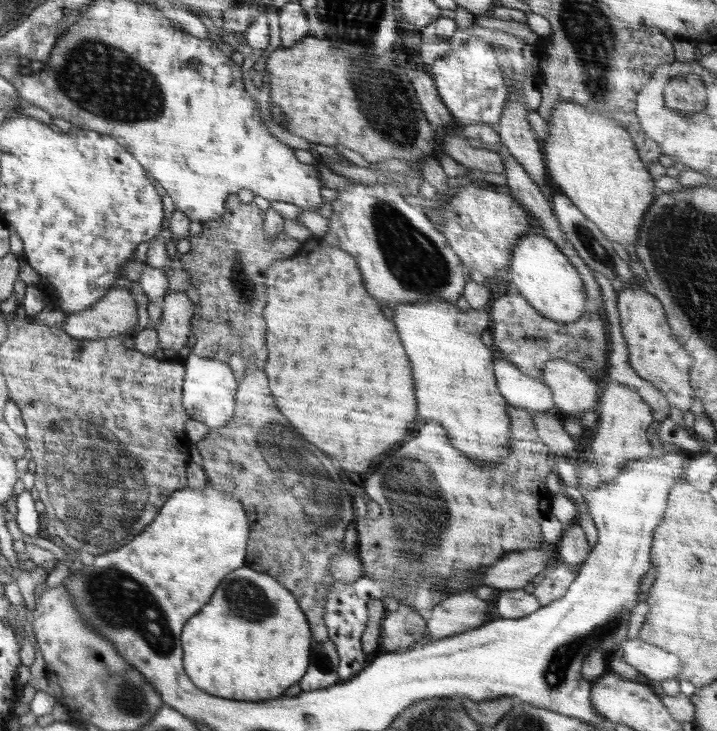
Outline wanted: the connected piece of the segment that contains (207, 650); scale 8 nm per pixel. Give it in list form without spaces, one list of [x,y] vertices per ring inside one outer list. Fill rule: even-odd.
[[[244,565],[229,572],[210,602],[186,621],[181,644],[185,673],[196,688],[228,700],[260,702],[284,696],[286,688],[304,678],[313,639],[294,595],[268,574]]]

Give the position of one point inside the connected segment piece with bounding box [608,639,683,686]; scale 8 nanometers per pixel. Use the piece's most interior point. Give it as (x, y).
(657, 665)

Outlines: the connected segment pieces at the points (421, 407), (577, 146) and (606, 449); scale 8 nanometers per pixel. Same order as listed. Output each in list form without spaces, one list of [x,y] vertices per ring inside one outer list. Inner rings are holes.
[[[419,300],[419,302],[407,302],[407,304],[399,304],[394,308],[394,322],[396,322],[396,330],[400,334],[400,340],[404,344],[404,350],[412,362],[412,374],[414,374],[414,382],[416,382],[416,400],[418,400],[418,414],[426,420],[436,420],[440,422],[446,432],[448,432],[448,440],[454,448],[458,448],[460,452],[464,452],[468,458],[472,460],[478,460],[482,464],[496,464],[500,458],[504,458],[510,450],[508,442],[510,442],[510,418],[506,412],[508,404],[506,400],[499,394],[497,388],[497,380],[494,375],[494,352],[488,349],[484,343],[482,343],[481,334],[486,329],[490,329],[491,318],[489,315],[490,305],[488,307],[479,309],[468,309],[468,311],[462,311],[460,307],[457,307],[454,302],[446,302],[445,300]]]
[[[573,100],[559,102],[546,122],[550,137],[541,143],[550,183],[562,191],[608,240],[612,240],[619,251],[624,253],[634,249],[642,217],[655,201],[658,190],[654,186],[649,170],[640,160],[629,132],[610,117],[604,116],[601,112],[590,112],[588,108]]]
[[[610,376],[608,379],[609,386],[600,390],[596,404],[596,412],[599,414],[598,425],[596,425],[598,433],[589,445],[602,483],[620,476],[627,462],[652,456],[652,446],[647,440],[646,432],[655,421],[650,406],[642,401],[634,389],[618,383],[618,380],[610,379]]]

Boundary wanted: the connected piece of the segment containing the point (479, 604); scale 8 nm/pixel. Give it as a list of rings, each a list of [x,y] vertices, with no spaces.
[[[474,592],[450,594],[427,613],[428,633],[432,639],[442,639],[479,627],[487,610],[494,612],[493,607],[489,607]]]

